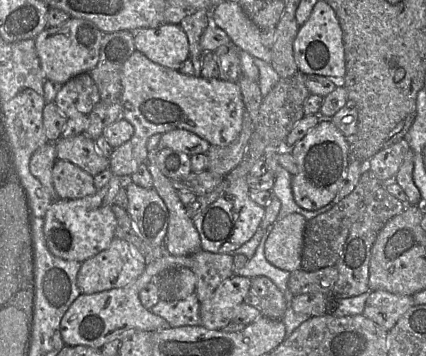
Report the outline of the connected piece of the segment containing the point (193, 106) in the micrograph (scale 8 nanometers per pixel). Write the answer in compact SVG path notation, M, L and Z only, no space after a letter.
M137 50L123 64L121 82L123 118L134 126L134 134L129 141L114 148L109 158L109 169L115 176L131 176L140 165L146 163L149 153L148 140L155 134L163 134L174 129L185 129L208 141L211 146L225 147L232 144L243 129L245 106L240 87L236 82L182 74L178 70L152 62Z

